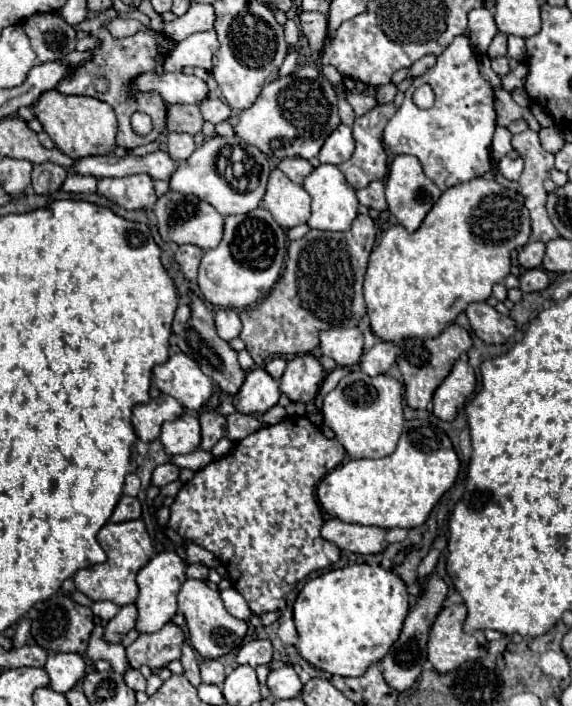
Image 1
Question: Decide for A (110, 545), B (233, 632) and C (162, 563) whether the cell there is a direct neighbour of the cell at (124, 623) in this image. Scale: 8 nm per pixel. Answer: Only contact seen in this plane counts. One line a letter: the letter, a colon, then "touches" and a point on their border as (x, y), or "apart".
A: touches (128, 603)
B: apart
C: touches (137, 615)

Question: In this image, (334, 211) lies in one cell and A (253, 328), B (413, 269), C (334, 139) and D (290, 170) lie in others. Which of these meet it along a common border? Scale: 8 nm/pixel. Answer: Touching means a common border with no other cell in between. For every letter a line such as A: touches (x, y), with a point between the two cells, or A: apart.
A: touches (336, 231)
B: apart
C: touches (330, 163)
D: touches (307, 176)

